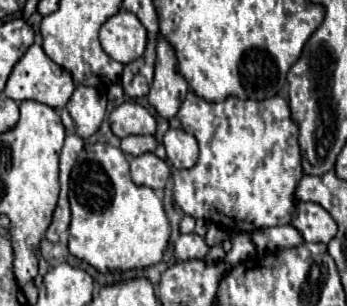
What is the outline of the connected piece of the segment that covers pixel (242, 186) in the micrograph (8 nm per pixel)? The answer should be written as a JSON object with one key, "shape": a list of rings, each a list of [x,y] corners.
{"shape":[[[188,91],[176,117],[180,119],[184,131],[192,131],[192,135],[196,137],[200,145],[200,155],[192,169],[178,169],[172,173],[174,207],[194,219],[206,219],[222,225],[228,231],[250,233],[254,229],[290,223],[292,211],[296,207],[294,191],[304,171],[300,163],[302,157],[298,145],[298,125],[290,115],[290,105],[284,95],[274,95],[262,101],[228,97],[220,103],[212,103]]]}

